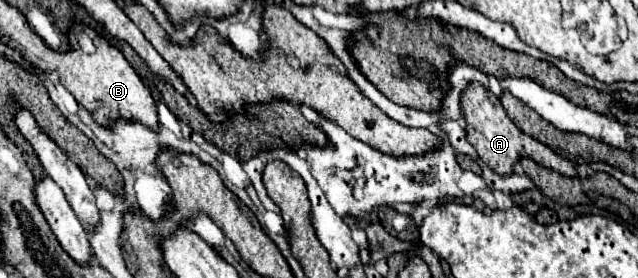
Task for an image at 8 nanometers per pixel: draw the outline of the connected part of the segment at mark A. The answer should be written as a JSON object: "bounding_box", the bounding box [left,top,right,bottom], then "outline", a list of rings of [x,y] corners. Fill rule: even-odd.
{"bounding_box":[461,83,579,177],"outline":[[[477,83],[469,85],[467,91],[461,97],[461,107],[463,107],[465,121],[467,121],[467,139],[469,139],[469,143],[479,153],[481,161],[485,165],[489,165],[497,175],[501,175],[501,177],[511,175],[515,163],[519,163],[523,157],[529,157],[535,163],[539,163],[539,165],[543,165],[543,167],[547,167],[551,171],[557,171],[557,173],[561,173],[565,177],[579,177],[579,171],[571,161],[559,157],[547,145],[539,143],[537,139],[533,139],[533,137],[525,135],[523,131],[519,131],[517,125],[507,117],[501,101],[491,91],[487,91],[485,87],[481,87]]]}

